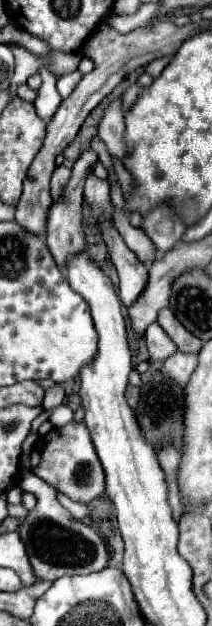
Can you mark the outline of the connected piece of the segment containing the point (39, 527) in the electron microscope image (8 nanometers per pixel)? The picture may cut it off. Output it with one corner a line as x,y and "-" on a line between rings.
31,471
21,473
19,485
23,491
29,491
37,497
37,507
29,511
29,517
19,529
19,535
27,547
29,561
39,579
55,581
63,575
89,575
107,567
109,553
105,539
91,525
73,519
71,513
55,499
57,491
51,485
43,483
43,479
33,475

